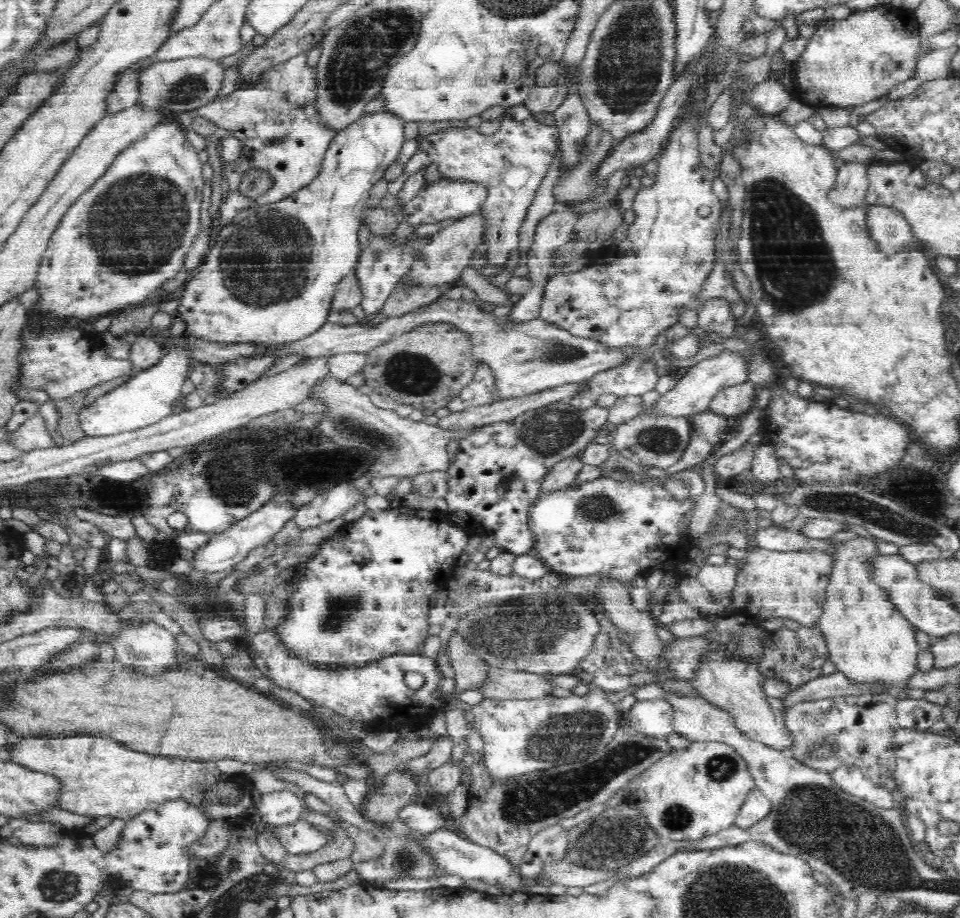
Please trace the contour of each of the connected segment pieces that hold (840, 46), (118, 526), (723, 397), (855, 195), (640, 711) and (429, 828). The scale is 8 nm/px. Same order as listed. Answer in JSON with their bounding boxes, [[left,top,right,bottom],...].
[[796,6,920,108],[74,508,140,544],[709,381,755,419],[831,161,870,207],[626,698,673,737],[398,804,453,835]]

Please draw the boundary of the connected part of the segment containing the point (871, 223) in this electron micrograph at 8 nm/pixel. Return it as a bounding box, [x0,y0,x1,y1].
[868,206,914,253]

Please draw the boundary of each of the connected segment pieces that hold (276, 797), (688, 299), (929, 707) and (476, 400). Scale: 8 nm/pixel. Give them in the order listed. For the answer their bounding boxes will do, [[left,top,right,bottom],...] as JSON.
[[256,791,301,829],[539,118,721,398],[895,699,942,732],[446,366,494,412]]

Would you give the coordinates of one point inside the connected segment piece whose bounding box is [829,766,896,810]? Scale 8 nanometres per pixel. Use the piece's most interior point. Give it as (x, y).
(848, 778)

